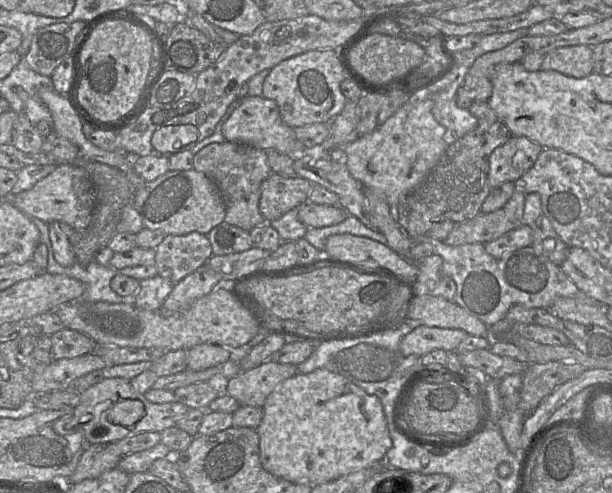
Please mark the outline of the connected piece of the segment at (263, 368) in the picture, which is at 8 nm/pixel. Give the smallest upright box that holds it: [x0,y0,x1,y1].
[226,361,297,408]

